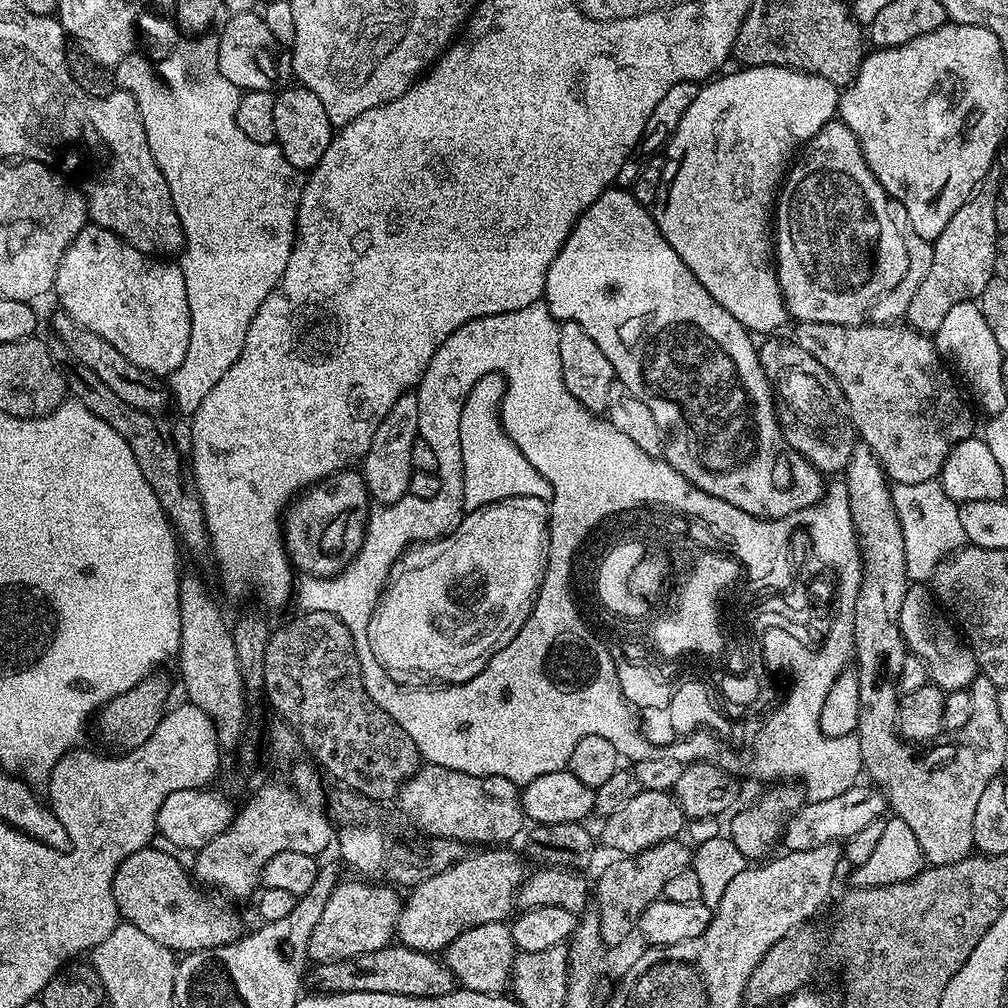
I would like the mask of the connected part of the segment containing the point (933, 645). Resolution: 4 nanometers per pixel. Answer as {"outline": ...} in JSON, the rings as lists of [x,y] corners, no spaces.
{"outline":[[[913,583],[906,594],[906,602],[902,602],[900,615],[900,629],[904,635],[904,642],[911,655],[917,656],[928,664],[931,683],[941,688],[944,693],[952,694],[952,692],[962,691],[963,688],[964,691],[971,689],[972,683],[976,681],[978,669],[972,649],[961,639],[955,627],[952,629],[944,625],[943,619],[945,620],[945,617],[938,611],[933,593],[923,583]]]}

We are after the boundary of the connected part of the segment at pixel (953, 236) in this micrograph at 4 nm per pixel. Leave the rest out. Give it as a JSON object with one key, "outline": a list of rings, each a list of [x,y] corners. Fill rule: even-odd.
{"outline":[[[985,179],[983,185],[962,206],[962,210],[950,218],[946,230],[932,240],[930,274],[926,274],[922,286],[918,286],[914,293],[914,302],[910,302],[906,317],[907,323],[916,331],[935,334],[952,307],[958,306],[958,302],[975,301],[982,290],[986,290],[986,282],[997,275],[996,236],[1001,235],[996,221],[997,188],[997,181]]]}

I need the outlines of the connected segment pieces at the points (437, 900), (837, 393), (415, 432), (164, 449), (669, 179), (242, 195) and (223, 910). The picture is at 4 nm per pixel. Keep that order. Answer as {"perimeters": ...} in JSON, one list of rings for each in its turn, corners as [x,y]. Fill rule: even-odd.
{"perimeters":[[[[488,846],[473,851],[476,852],[473,856],[465,854],[446,870],[421,880],[409,891],[412,893],[408,900],[406,896],[403,901],[396,920],[395,939],[403,947],[434,954],[447,948],[448,943],[467,928],[507,921],[513,915],[516,892],[526,875],[525,861],[508,848],[511,847]]],[[[776,334],[765,340],[768,341],[764,345],[761,343],[758,348],[760,365],[768,376],[779,403],[783,407],[784,404],[788,407],[788,416],[792,419],[793,430],[796,431],[787,433],[788,445],[799,456],[812,463],[817,472],[821,474],[843,473],[844,467],[850,462],[850,454],[858,443],[858,433],[855,426],[852,425],[852,415],[848,409],[846,394],[842,394],[838,382],[826,370],[826,366],[822,366],[822,362],[818,362],[818,358],[814,358],[806,350],[802,350],[802,346],[798,346],[795,339],[783,340],[780,334]]],[[[415,393],[399,396],[371,439],[370,450],[362,461],[362,475],[367,482],[369,497],[379,505],[393,504],[408,495],[413,469],[413,446],[419,439],[418,400]]],[[[68,362],[63,365],[63,370],[68,391],[75,403],[86,406],[90,414],[102,418],[102,422],[106,422],[110,430],[118,430],[118,434],[126,438],[126,446],[134,450],[134,458],[138,458],[138,466],[142,466],[146,482],[150,482],[162,510],[168,515],[168,523],[172,525],[177,541],[183,547],[185,544],[192,552],[207,553],[210,541],[206,530],[206,514],[202,510],[202,498],[198,494],[194,478],[191,427],[187,423],[168,425],[155,415],[122,402],[122,398],[118,398],[118,394],[114,394],[114,390],[110,390],[110,386],[106,386],[106,382],[102,382],[102,378],[94,374],[94,370],[86,370],[86,366]]],[[[757,64],[739,70],[709,79],[697,91],[694,102],[686,106],[682,122],[666,144],[654,228],[674,246],[674,254],[686,262],[694,278],[710,290],[714,302],[730,310],[749,333],[772,334],[790,320],[774,267],[774,197],[798,149],[837,115],[840,92],[826,78],[796,68]]],[[[200,34],[195,38],[181,39],[177,43],[176,49],[164,60],[153,62],[144,54],[130,55],[116,65],[114,84],[119,91],[130,93],[138,106],[138,114],[142,118],[142,126],[146,130],[146,142],[150,146],[150,152],[154,154],[154,162],[158,162],[158,170],[162,170],[162,178],[166,178],[166,186],[170,190],[172,204],[176,207],[176,213],[184,231],[184,247],[180,254],[179,266],[183,270],[183,277],[186,278],[186,294],[190,302],[192,329],[186,356],[178,370],[173,372],[170,377],[170,392],[175,401],[177,399],[182,402],[186,399],[192,400],[191,402],[199,402],[240,357],[246,342],[246,330],[250,326],[258,306],[262,306],[266,294],[270,294],[270,290],[274,290],[274,286],[286,270],[286,262],[290,262],[292,248],[296,245],[296,206],[300,202],[302,176],[294,166],[290,166],[290,162],[286,162],[282,150],[276,143],[250,142],[250,138],[246,138],[246,134],[242,134],[242,130],[238,130],[236,121],[238,90],[234,86],[234,82],[222,78],[222,70],[218,70],[218,39],[215,35]]],[[[156,847],[138,850],[118,866],[112,879],[112,889],[121,917],[127,923],[138,926],[142,934],[154,938],[154,942],[166,945],[176,954],[217,948],[239,940],[242,935],[239,918],[214,897],[203,896],[189,869],[187,872],[171,856],[171,851],[163,852]]]]}

